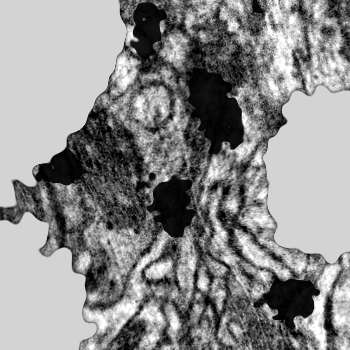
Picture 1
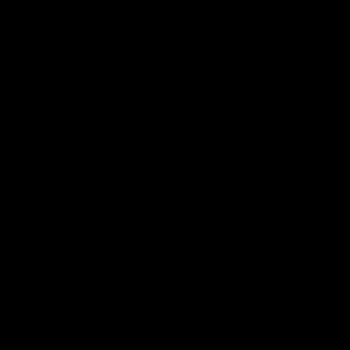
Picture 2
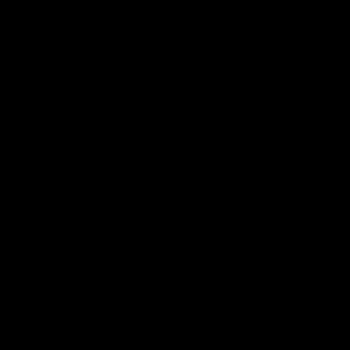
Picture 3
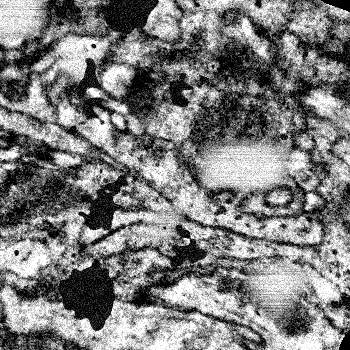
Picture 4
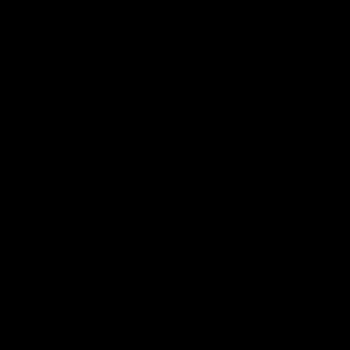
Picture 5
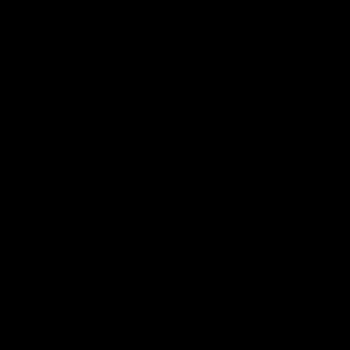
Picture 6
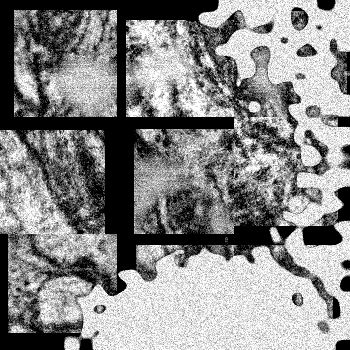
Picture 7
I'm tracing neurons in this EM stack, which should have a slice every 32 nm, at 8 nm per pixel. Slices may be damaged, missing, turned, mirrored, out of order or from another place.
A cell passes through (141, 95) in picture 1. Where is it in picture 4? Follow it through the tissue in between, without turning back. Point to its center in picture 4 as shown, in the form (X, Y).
(276, 196)

